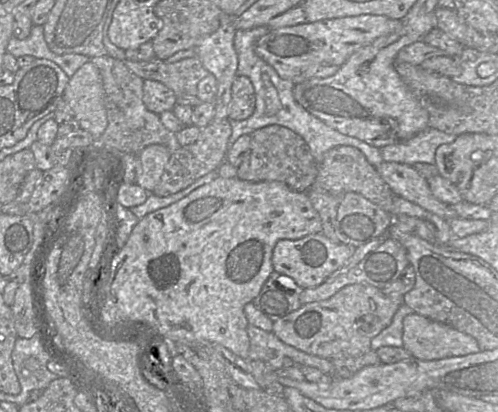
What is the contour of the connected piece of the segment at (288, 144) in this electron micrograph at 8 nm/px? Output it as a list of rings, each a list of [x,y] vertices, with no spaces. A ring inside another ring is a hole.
[[[270,125],[250,134],[251,150],[247,158],[237,168],[237,177],[251,182],[279,181],[295,191],[308,191],[318,174],[318,163],[315,161],[309,145],[293,130]]]

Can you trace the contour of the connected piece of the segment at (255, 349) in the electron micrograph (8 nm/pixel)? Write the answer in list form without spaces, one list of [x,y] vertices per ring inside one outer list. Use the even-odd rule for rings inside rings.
[[[250,323],[247,332],[250,339],[250,361],[260,360],[268,369],[278,373],[284,368],[284,358],[288,357],[301,366],[314,367],[325,375],[334,375],[334,365],[328,359],[300,351],[282,342],[273,332],[267,332]]]

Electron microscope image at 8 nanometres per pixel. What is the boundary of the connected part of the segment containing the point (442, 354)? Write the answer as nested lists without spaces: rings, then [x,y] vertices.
[[[418,313],[405,317],[403,342],[412,357],[420,360],[439,360],[481,351],[471,335]]]

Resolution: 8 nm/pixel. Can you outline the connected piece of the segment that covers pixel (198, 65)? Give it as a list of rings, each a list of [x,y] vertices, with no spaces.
[[[156,57],[150,61],[123,61],[125,66],[143,80],[155,80],[170,88],[178,98],[197,95],[197,85],[210,73],[198,57],[165,63]]]

